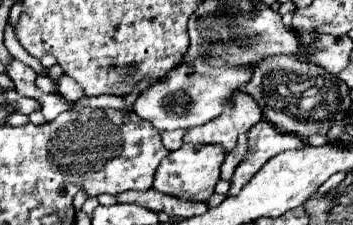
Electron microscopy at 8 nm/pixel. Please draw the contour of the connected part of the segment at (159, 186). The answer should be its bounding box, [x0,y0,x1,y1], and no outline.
[152,144,224,202]

